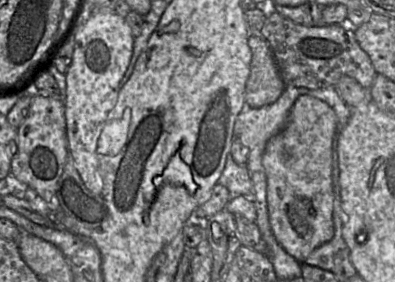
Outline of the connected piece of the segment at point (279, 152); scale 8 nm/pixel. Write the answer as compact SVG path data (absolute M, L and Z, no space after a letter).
M303 95L296 99L285 127L267 143L262 164L267 176L267 205L271 229L282 248L303 263L314 249L334 236L333 141L337 117L321 100Z

